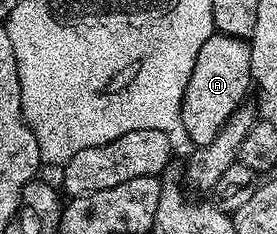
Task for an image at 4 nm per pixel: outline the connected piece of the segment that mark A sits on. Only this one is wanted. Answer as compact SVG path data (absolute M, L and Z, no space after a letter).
M215 32L203 48L199 48L199 60L195 60L195 68L191 68L191 80L187 80L187 92L181 105L180 129L185 130L194 147L210 144L219 135L228 118L246 101L248 90L251 90L248 41Z

